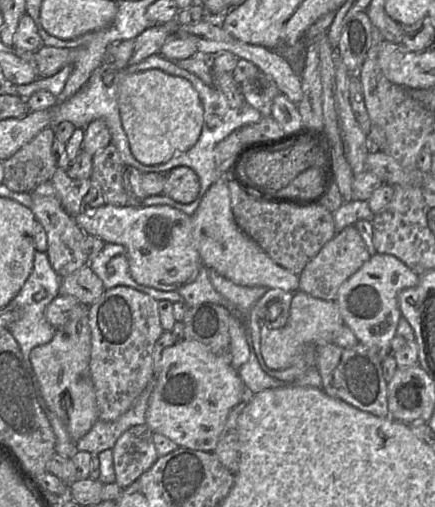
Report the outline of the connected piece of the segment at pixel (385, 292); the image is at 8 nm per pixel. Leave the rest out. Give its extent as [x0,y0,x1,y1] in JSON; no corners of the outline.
[334,252,419,360]

